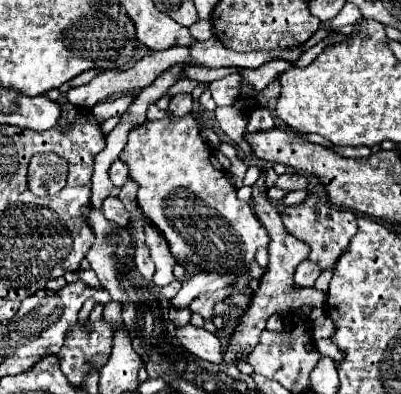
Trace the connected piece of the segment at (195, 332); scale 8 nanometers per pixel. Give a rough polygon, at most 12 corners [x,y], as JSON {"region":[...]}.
{"region":[[186,325],[176,337],[196,357],[224,363],[214,333]]}

